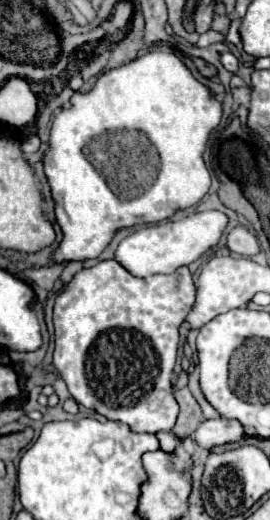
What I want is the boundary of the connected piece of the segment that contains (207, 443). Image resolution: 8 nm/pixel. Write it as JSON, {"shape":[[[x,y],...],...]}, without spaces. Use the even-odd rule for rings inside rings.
{"shape":[[[223,417],[207,419],[193,433],[193,439],[199,447],[211,451],[219,445],[243,441],[245,439],[245,429],[239,421],[233,421],[233,419],[223,419]]]}

